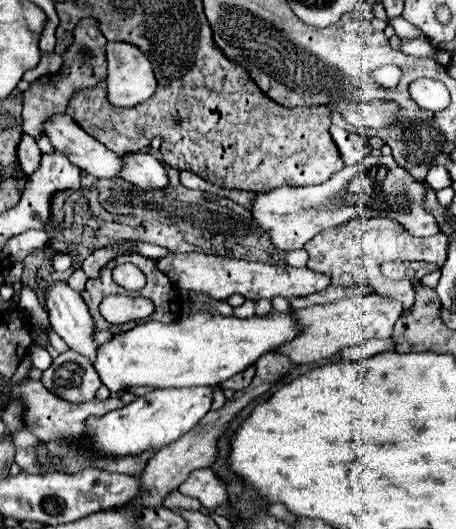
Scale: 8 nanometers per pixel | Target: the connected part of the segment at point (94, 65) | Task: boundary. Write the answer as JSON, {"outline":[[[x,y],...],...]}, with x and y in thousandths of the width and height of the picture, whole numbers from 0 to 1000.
{"outline":[[[180,38],[162,53],[162,83],[136,102],[140,125],[127,140],[101,140],[70,155],[66,170],[53,174],[53,250],[70,261],[88,261],[96,253],[96,231],[118,216],[140,216],[154,181],[180,166],[202,166],[232,147],[232,72],[224,68],[211,38]]]}

